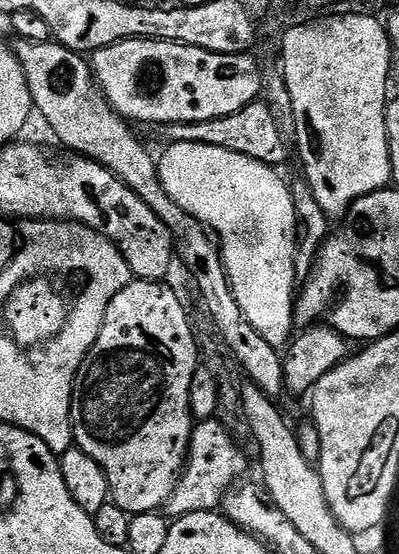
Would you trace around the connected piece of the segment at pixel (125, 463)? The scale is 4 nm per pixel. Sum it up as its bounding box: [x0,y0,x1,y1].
[73,279,199,514]

